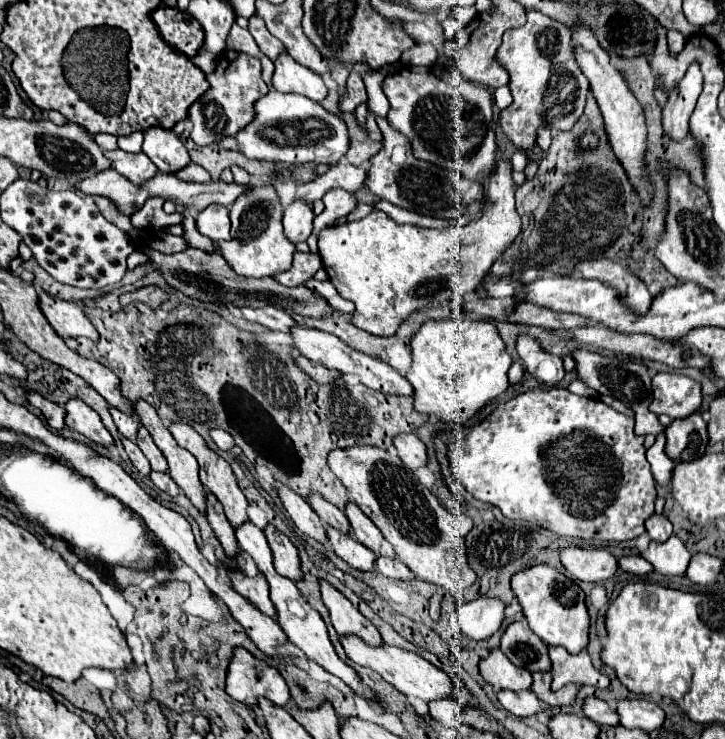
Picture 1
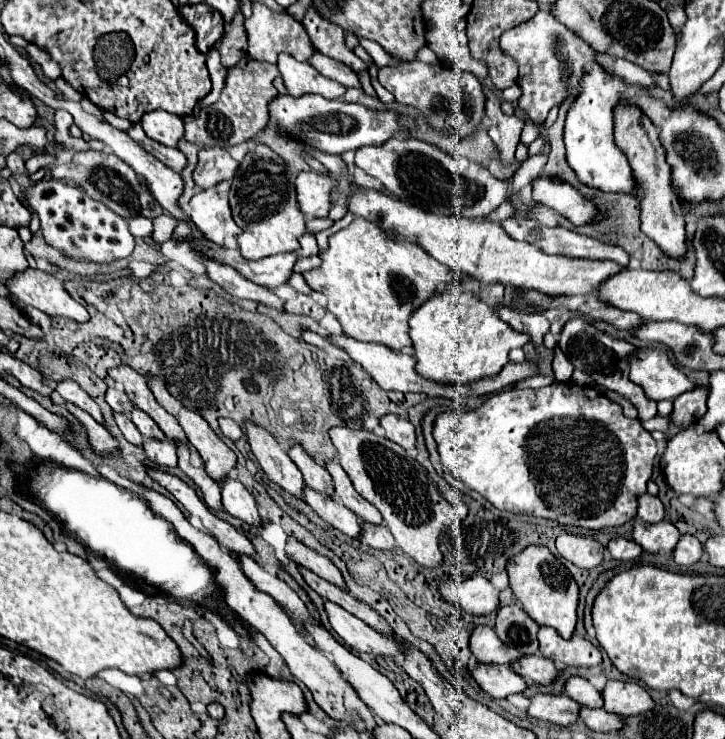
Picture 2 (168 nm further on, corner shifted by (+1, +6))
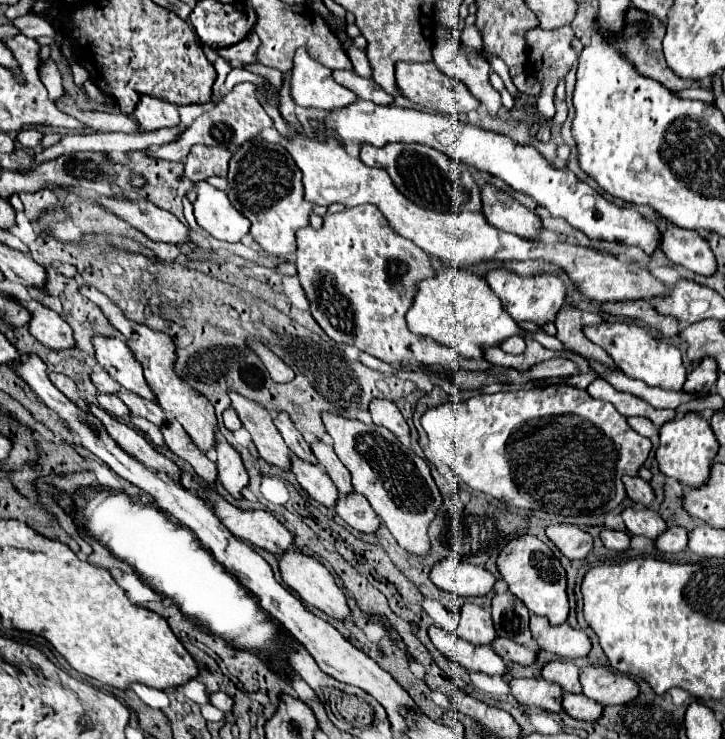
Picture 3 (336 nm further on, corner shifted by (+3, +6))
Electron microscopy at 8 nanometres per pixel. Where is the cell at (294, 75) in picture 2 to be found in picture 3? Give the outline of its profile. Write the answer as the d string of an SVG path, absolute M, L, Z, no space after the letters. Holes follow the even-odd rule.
M299 48L291 70L291 98L297 106L335 110L357 100L357 96L331 80L331 70L311 60L305 48Z

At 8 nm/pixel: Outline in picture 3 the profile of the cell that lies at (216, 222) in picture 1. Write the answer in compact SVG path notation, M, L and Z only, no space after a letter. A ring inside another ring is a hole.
M209 182L197 184L197 200L193 202L193 210L197 224L217 240L239 242L249 232L247 218L239 216L227 194Z

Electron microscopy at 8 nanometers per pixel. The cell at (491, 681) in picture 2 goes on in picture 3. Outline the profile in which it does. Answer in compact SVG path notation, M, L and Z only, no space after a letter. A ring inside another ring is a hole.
M437 626L429 628L429 638L433 646L447 658L455 660L469 672L479 672L487 676L505 676L507 666L499 656L493 652L493 648L475 648L473 644L463 642L457 634L449 634Z

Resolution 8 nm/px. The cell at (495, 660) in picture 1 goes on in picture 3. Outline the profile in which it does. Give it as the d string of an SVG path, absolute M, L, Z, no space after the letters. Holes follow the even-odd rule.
M463 604L459 610L459 636L475 646L491 646L497 640L491 612L477 604Z

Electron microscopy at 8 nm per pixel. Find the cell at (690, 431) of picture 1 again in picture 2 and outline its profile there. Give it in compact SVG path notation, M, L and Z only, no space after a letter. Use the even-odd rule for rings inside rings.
M697 386L689 392L685 392L683 396L677 396L675 400L675 408L671 414L671 422L677 428L687 428L691 424L697 422L697 418L701 418L707 410L707 388L705 386Z

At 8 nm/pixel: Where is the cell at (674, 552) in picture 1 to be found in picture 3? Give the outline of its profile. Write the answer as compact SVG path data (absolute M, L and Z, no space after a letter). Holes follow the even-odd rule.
M627 508L623 510L623 520L633 536L645 536L653 542L667 530L665 520L649 508Z

